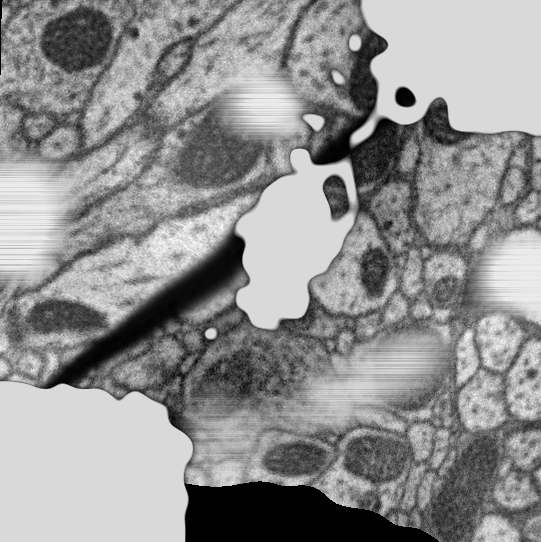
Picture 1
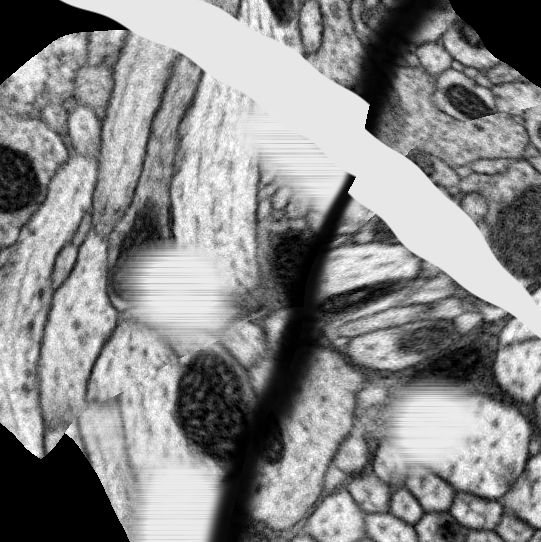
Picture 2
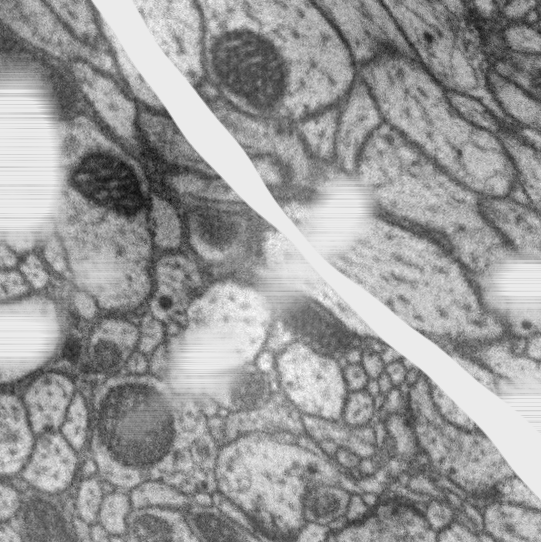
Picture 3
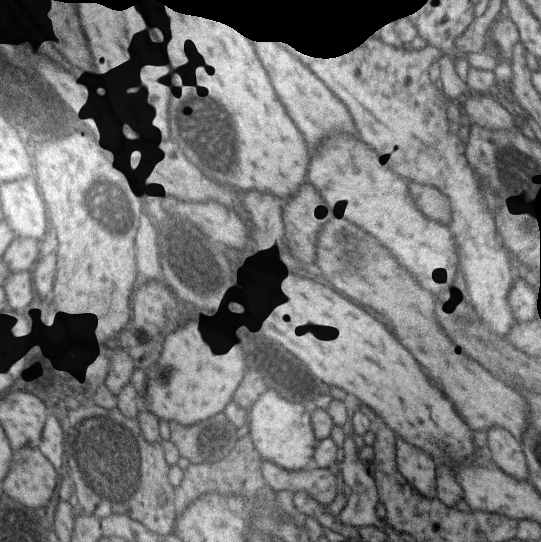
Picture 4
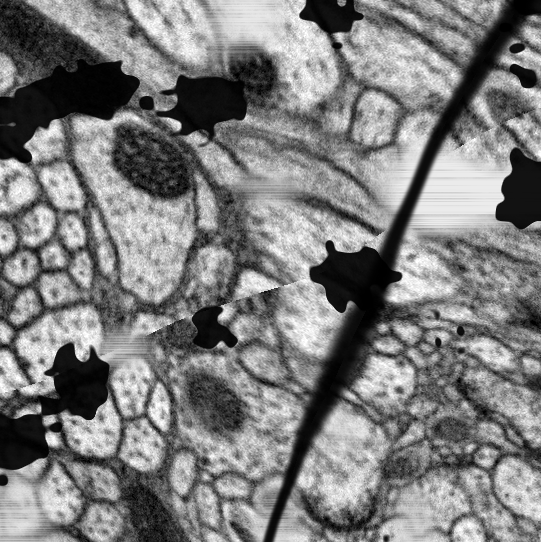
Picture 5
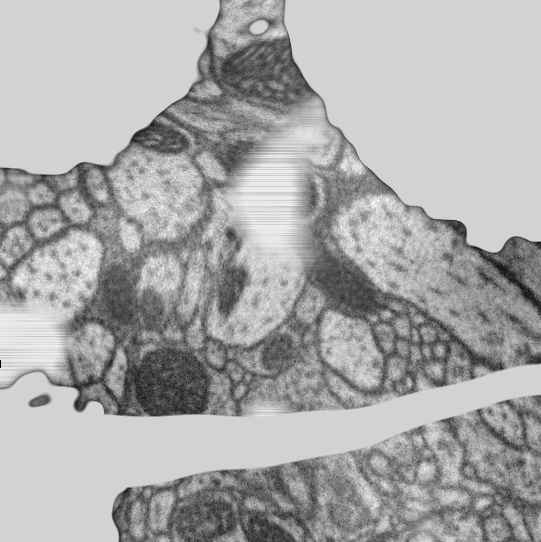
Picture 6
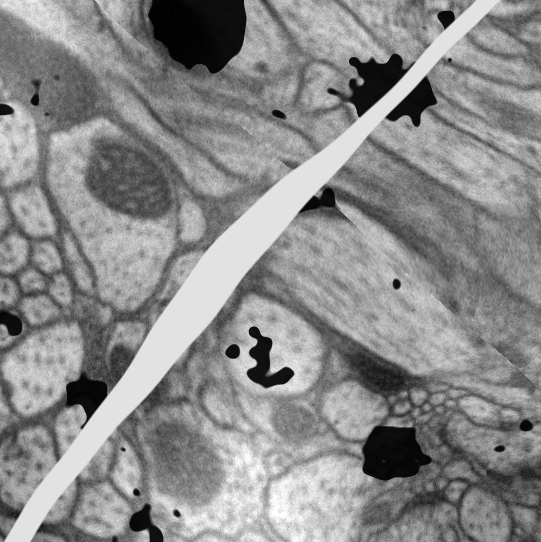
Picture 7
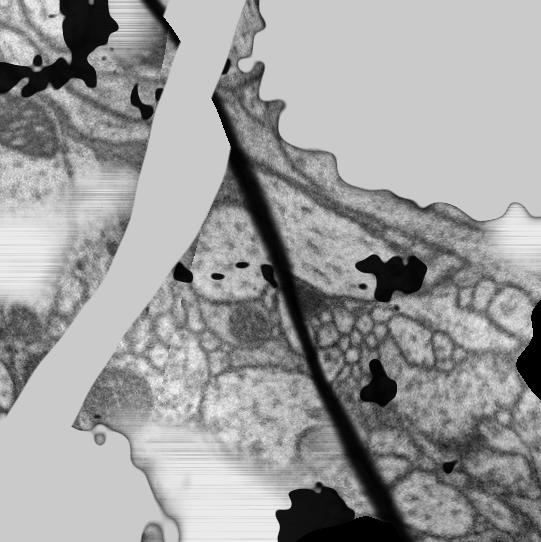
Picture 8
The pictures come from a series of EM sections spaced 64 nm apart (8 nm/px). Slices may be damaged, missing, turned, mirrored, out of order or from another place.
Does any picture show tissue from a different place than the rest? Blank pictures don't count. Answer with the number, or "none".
none

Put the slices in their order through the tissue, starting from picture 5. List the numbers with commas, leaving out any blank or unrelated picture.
5, 7, 8, 3, 4, 6, 1, 2

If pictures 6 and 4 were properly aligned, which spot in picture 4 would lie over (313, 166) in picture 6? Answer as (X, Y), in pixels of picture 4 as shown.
(223, 246)

